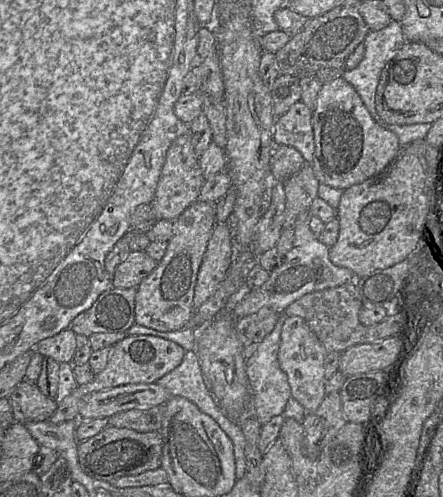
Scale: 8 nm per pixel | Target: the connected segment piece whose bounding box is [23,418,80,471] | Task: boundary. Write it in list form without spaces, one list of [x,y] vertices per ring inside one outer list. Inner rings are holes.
[[[77,418],[61,424],[53,424],[49,420],[23,424],[40,446],[49,447],[64,457],[72,471],[74,457],[78,456],[79,442],[75,432],[79,421]]]

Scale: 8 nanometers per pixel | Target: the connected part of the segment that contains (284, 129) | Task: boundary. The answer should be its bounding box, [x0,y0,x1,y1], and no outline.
[273,101,315,164]

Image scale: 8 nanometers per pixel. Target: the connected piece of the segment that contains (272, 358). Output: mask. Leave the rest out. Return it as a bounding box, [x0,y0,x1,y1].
[246,314,306,425]

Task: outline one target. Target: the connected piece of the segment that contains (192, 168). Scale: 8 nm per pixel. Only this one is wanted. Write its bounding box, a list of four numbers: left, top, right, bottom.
[150,133,205,221]

